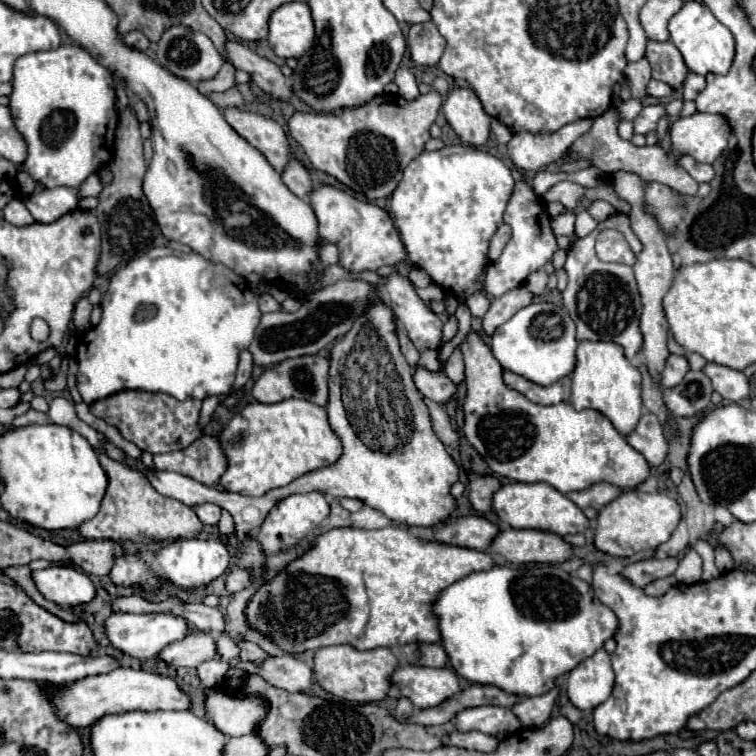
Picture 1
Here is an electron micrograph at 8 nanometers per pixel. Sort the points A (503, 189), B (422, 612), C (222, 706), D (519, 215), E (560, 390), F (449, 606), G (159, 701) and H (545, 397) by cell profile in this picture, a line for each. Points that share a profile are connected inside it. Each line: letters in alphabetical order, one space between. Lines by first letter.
A
B
C
D
E H
F
G

